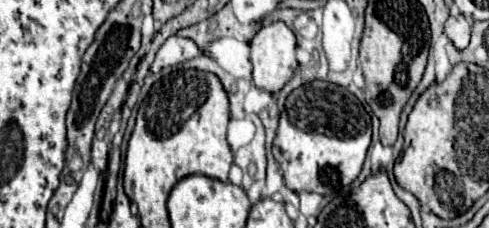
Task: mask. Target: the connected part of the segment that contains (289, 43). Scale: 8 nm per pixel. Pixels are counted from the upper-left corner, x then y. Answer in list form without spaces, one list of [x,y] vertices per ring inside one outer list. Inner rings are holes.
[[[276,21],[256,33],[250,41],[250,49],[254,85],[268,93],[278,93],[298,69],[298,61],[294,57],[294,33],[282,21]]]

